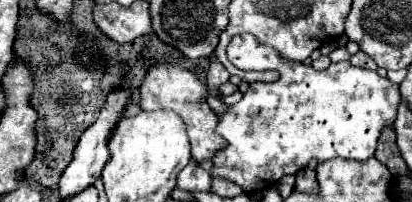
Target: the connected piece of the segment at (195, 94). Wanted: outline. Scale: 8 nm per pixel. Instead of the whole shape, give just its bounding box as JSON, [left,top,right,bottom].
[139,63,225,161]

